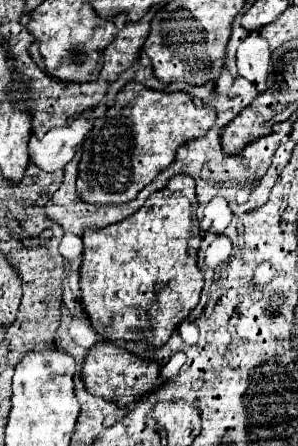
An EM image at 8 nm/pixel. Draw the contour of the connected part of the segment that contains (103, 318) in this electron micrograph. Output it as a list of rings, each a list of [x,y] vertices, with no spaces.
[[[176,175],[170,179],[170,183],[162,189],[162,191],[156,191],[148,201],[146,205],[134,213],[132,217],[116,223],[116,225],[110,225],[106,229],[100,229],[100,231],[86,231],[84,233],[84,259],[82,259],[82,267],[80,267],[80,289],[82,289],[82,303],[84,303],[84,309],[92,321],[92,327],[94,331],[106,339],[106,341],[142,341],[142,343],[148,343],[150,347],[154,349],[160,349],[168,339],[170,335],[174,333],[174,329],[190,317],[192,309],[198,305],[198,299],[200,299],[200,291],[204,287],[204,275],[202,271],[198,269],[198,247],[200,247],[200,237],[198,237],[198,231],[196,231],[196,209],[198,209],[198,201],[196,201],[196,193],[194,193],[194,179],[188,177],[188,175]]]

